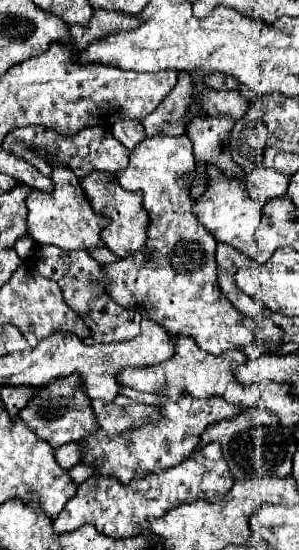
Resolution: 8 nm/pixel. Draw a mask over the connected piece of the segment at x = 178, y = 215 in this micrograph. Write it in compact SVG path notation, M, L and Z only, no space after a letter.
M182 134L142 140L130 154L128 166L116 174L122 188L142 190L142 204L150 216L150 224L146 246L138 254L102 264L108 296L116 304L138 310L158 322L170 336L192 336L210 354L240 348L254 340L266 340L270 348L276 348L282 340L282 330L272 320L246 318L222 296L216 284L216 240L192 212L190 192L182 178L186 172L194 172L194 158L190 138Z

